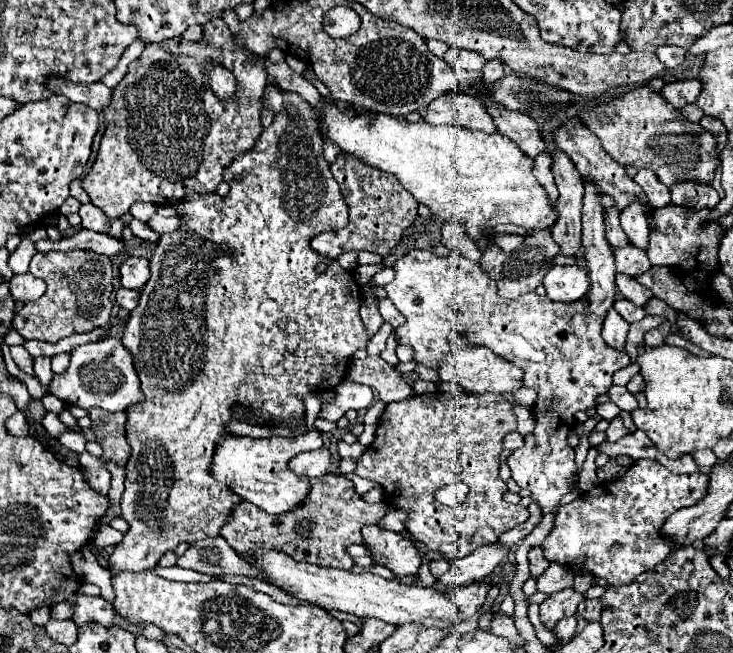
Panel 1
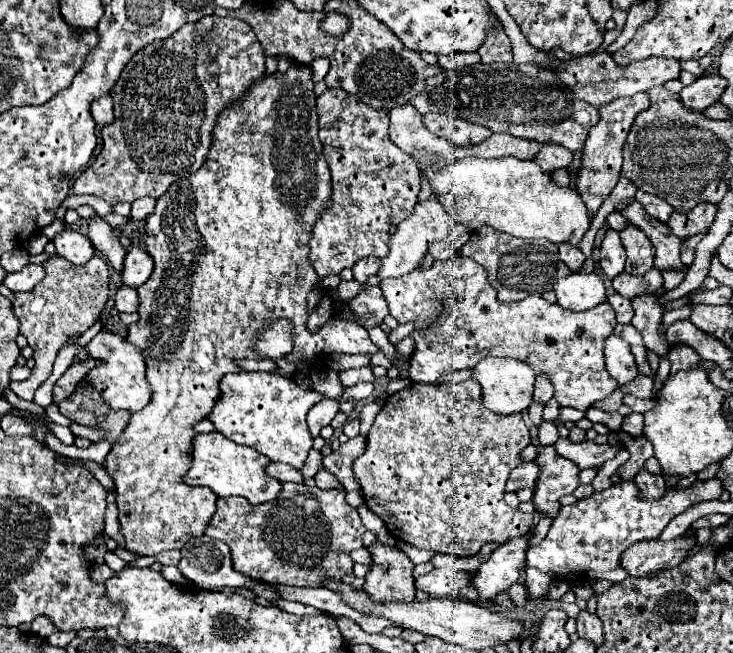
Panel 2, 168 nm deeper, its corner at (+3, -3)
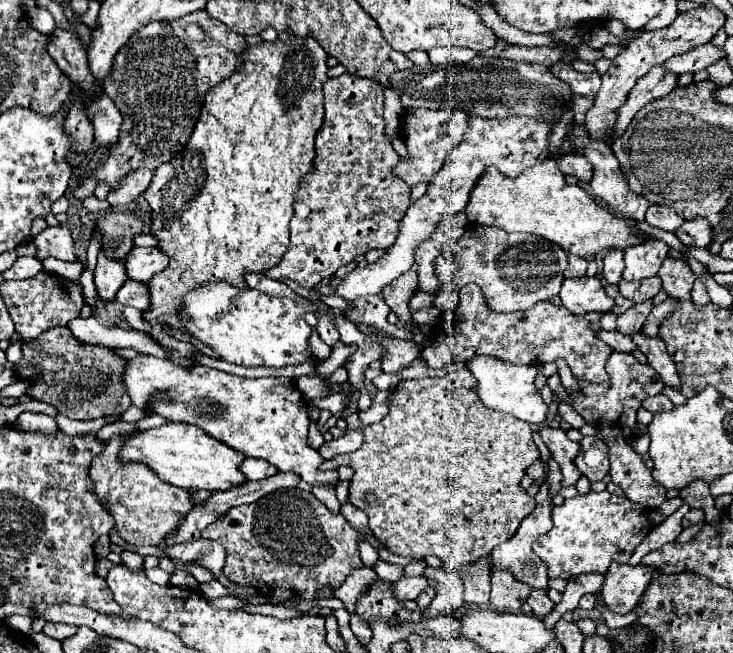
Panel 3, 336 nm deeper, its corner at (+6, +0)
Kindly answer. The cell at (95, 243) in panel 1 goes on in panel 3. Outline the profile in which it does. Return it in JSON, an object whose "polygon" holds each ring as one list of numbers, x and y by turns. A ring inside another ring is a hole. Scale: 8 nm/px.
{"polygon":[[55,226,55,228,45,228,41,234,37,234,33,238,35,246,37,246,37,260,45,260,47,256,53,258,61,258,65,262,73,262,75,260,75,252,73,252,73,238,69,228,65,226]]}

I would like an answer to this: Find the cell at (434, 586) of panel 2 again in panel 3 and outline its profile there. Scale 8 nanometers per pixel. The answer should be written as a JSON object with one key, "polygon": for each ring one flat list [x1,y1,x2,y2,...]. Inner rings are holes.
{"polygon":[[403,576,399,582,395,582,393,586,393,596,401,602,407,602,407,600,415,600,421,590,427,586,427,578,425,576]]}

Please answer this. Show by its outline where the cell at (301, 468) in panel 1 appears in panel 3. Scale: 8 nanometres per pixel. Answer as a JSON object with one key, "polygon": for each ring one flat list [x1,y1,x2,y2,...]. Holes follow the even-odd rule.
{"polygon":[[245,458,239,464,239,470,243,472,243,476,247,480,263,480,263,478,269,478,275,474,273,466,269,466,269,462,265,462,261,458]]}

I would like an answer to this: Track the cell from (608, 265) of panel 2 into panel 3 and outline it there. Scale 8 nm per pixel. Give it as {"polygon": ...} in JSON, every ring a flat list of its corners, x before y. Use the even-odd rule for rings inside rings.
{"polygon":[[609,250,607,256,603,258,603,278,609,284,617,284,623,274,623,252]]}

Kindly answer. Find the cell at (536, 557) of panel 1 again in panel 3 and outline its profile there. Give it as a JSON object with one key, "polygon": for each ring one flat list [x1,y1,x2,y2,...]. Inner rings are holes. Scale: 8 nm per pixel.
{"polygon":[[535,590,533,596,527,598,527,604,531,606,531,610,533,610,533,614,535,614,537,618,545,618,549,612,553,612,553,606,555,606,555,604,547,598,547,592,545,592,545,590]]}

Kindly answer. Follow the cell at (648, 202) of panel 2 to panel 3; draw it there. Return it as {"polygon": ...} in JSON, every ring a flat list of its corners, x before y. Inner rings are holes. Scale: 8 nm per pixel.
{"polygon":[[649,206,645,222,655,226,655,228,661,228,661,230,675,232,685,220,675,210,671,210,669,206]]}

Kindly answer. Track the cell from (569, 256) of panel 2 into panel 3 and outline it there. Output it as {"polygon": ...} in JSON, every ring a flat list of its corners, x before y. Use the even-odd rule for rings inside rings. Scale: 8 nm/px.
{"polygon":[[569,254,569,270,565,270,565,278,581,278,585,276,587,270,587,260]]}

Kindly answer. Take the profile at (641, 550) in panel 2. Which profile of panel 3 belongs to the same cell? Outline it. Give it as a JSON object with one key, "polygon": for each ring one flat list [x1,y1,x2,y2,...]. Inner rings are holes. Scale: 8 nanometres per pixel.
{"polygon":[[613,564,605,576,605,582,599,590,599,598,603,606,613,614,631,612,641,594,645,592,653,570,643,570,643,566,629,564]]}

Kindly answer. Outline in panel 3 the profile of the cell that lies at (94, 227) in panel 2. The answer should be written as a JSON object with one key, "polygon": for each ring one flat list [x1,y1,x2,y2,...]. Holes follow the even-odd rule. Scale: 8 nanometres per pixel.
{"polygon":[[101,252,99,258,97,258,97,268,95,268,97,296,103,302,115,302,115,294,123,286,125,280,127,280,125,266,121,266,119,262,113,262,113,260,105,258,105,254]]}

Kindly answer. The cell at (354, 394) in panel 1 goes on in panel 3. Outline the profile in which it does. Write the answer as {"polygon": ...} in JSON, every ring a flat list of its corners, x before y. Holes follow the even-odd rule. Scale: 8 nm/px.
{"polygon":[[137,356,127,362,125,386,137,408,153,410,169,422,195,424,205,434,241,452,243,456,263,458,279,472,295,472,311,486,335,486,339,482,337,472,321,472,324,459,315,448,309,448,307,439,311,420,307,404,295,382,289,378,249,380,199,364,185,368,173,364,171,360],[161,392,167,394,167,398,151,402,151,398]]}

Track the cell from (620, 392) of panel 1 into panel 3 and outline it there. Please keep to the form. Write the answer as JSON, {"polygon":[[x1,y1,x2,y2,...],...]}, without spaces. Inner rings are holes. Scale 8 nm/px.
{"polygon":[[659,394,659,396,653,396,653,398,647,398,643,402,643,408,647,408,649,412,661,412,661,410,671,410,673,408,673,402,665,396,665,394]]}

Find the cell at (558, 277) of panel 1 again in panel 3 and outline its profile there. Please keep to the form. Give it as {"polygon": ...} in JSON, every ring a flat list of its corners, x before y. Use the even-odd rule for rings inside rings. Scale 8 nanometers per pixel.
{"polygon":[[573,278,563,280,559,298,563,306,573,314,587,314,587,312,611,312,613,298,609,298,603,290,599,278]]}

